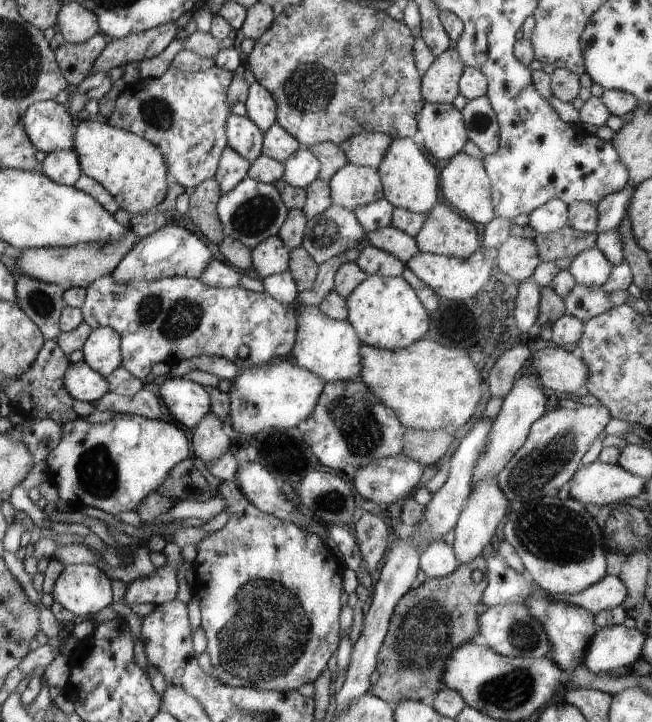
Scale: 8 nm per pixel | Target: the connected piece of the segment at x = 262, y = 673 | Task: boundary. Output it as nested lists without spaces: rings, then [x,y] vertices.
[[[221,482],[217,495],[218,498],[227,501],[228,523],[222,530],[208,532],[206,538],[196,542],[197,556],[191,567],[196,574],[194,583],[191,585],[191,592],[200,602],[200,610],[202,611],[200,628],[207,638],[206,651],[214,667],[211,676],[222,684],[232,687],[251,687],[262,691],[299,691],[300,686],[312,684],[322,674],[322,670],[326,668],[326,662],[330,660],[330,656],[334,654],[334,650],[338,648],[338,642],[340,642],[340,620],[338,620],[338,616],[340,616],[340,608],[342,608],[342,598],[340,598],[342,596],[342,572],[340,572],[338,560],[334,558],[334,552],[330,552],[324,546],[324,540],[316,534],[302,530],[295,524],[265,514],[244,496],[240,486],[237,486],[234,482]]]

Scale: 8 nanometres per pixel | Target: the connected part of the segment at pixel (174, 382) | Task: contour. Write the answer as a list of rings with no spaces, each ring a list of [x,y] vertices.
[[[168,378],[159,386],[158,394],[168,413],[186,428],[193,429],[205,414],[212,413],[210,392],[186,378]]]

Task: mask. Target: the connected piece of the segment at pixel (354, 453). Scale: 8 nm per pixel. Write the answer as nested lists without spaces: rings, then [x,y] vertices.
[[[328,381],[311,416],[296,428],[304,434],[304,440],[310,446],[312,454],[316,454],[316,458],[326,468],[344,472],[350,478],[354,477],[356,469],[376,460],[402,455],[404,434],[407,433],[407,428],[400,423],[395,411],[390,410],[362,381]]]

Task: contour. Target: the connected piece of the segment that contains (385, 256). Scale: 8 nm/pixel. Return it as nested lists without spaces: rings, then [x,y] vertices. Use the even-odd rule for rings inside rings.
[[[366,244],[359,257],[353,261],[369,276],[398,277],[407,269],[400,258],[370,244]]]

